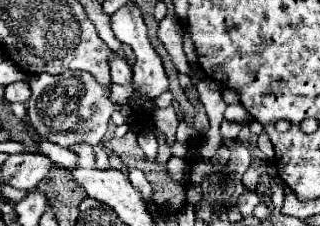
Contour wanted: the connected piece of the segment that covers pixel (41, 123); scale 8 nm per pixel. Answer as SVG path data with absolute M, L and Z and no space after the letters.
M64 71L60 75L40 73L30 77L32 97L28 101L28 117L30 125L42 139L52 141L60 147L74 147L76 143L88 141L90 145L98 145L106 127L102 121L110 121L116 103L110 101L110 87L102 87L96 77L88 71Z

